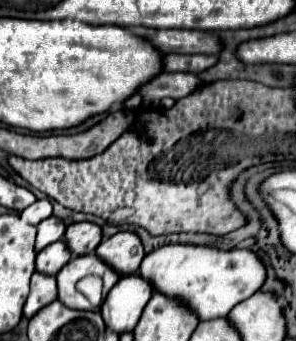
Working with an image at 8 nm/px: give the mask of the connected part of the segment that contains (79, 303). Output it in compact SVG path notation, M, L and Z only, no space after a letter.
M96 254L76 256L56 276L58 300L64 306L74 308L74 310L94 310L92 304L88 302L88 298L84 294L76 292L76 282L90 274L96 274L104 280L104 294L108 294L110 288L118 282L118 274L114 274L114 270L110 270L110 266L106 266Z

